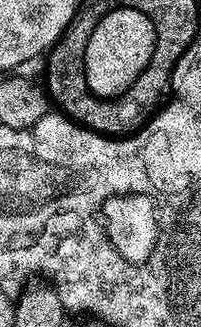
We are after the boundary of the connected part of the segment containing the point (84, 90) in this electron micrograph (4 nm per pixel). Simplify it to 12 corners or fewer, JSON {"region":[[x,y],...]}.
{"region":[[65,37],[46,58],[46,90],[71,120],[109,137],[138,132],[166,103],[174,73],[154,69],[146,101],[99,98]]}

